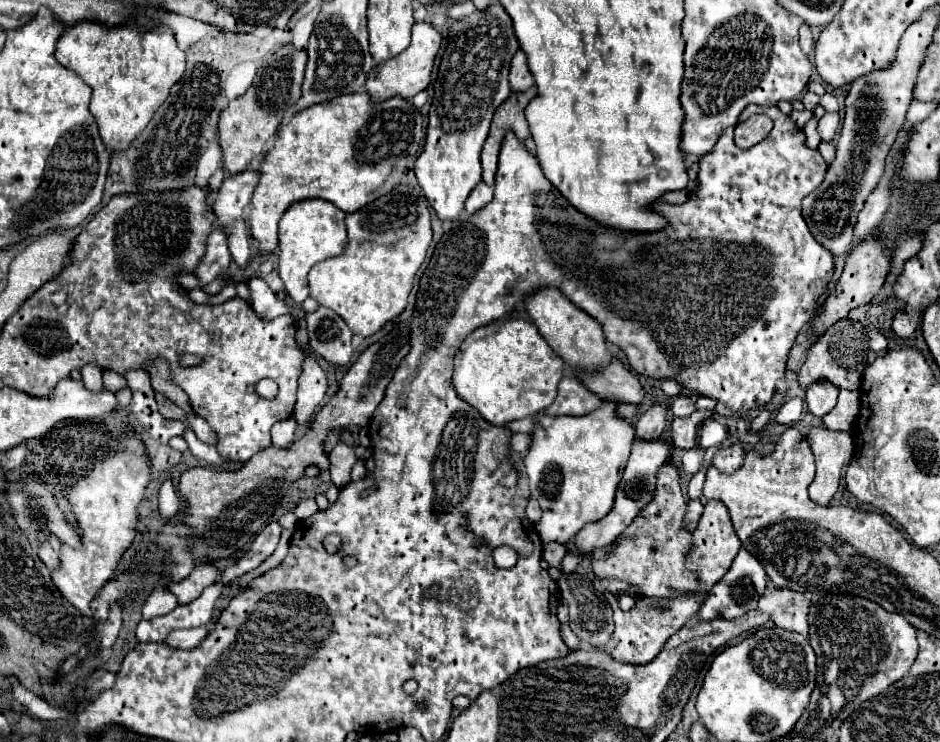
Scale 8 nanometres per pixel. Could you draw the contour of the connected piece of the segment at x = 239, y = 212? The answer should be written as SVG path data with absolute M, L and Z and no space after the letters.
M247 170L231 178L225 178L211 204L215 224L219 230L227 234L229 252L241 268L245 268L251 258L245 214L247 214L247 204L251 202L253 190L257 186L257 180L259 176L255 170Z

